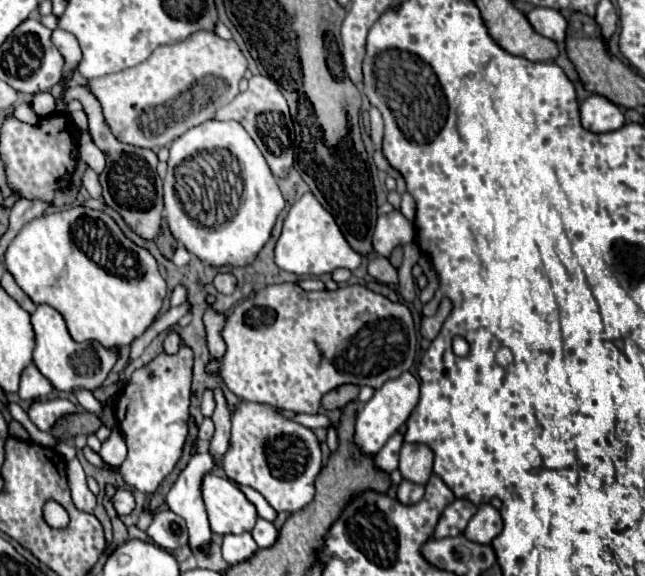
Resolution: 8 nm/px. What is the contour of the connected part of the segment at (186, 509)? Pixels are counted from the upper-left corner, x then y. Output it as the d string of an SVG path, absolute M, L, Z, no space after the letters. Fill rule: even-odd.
M208 452L194 454L166 496L168 508L186 520L190 532L190 548L194 552L198 552L200 546L208 544L212 538L202 500L202 480L210 470L212 456L208 456Z

